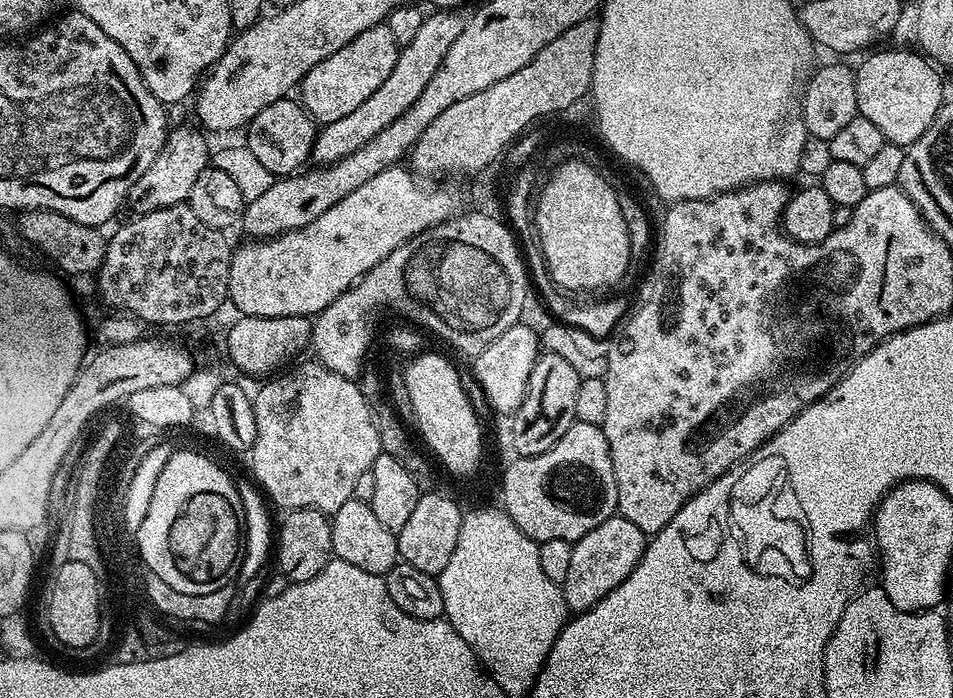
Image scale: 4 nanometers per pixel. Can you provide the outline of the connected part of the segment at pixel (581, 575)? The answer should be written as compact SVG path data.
M619 514L606 518L606 522L594 526L590 534L575 541L570 554L570 570L562 586L569 613L584 612L606 598L606 594L610 594L610 590L614 590L638 566L645 543L646 533Z

